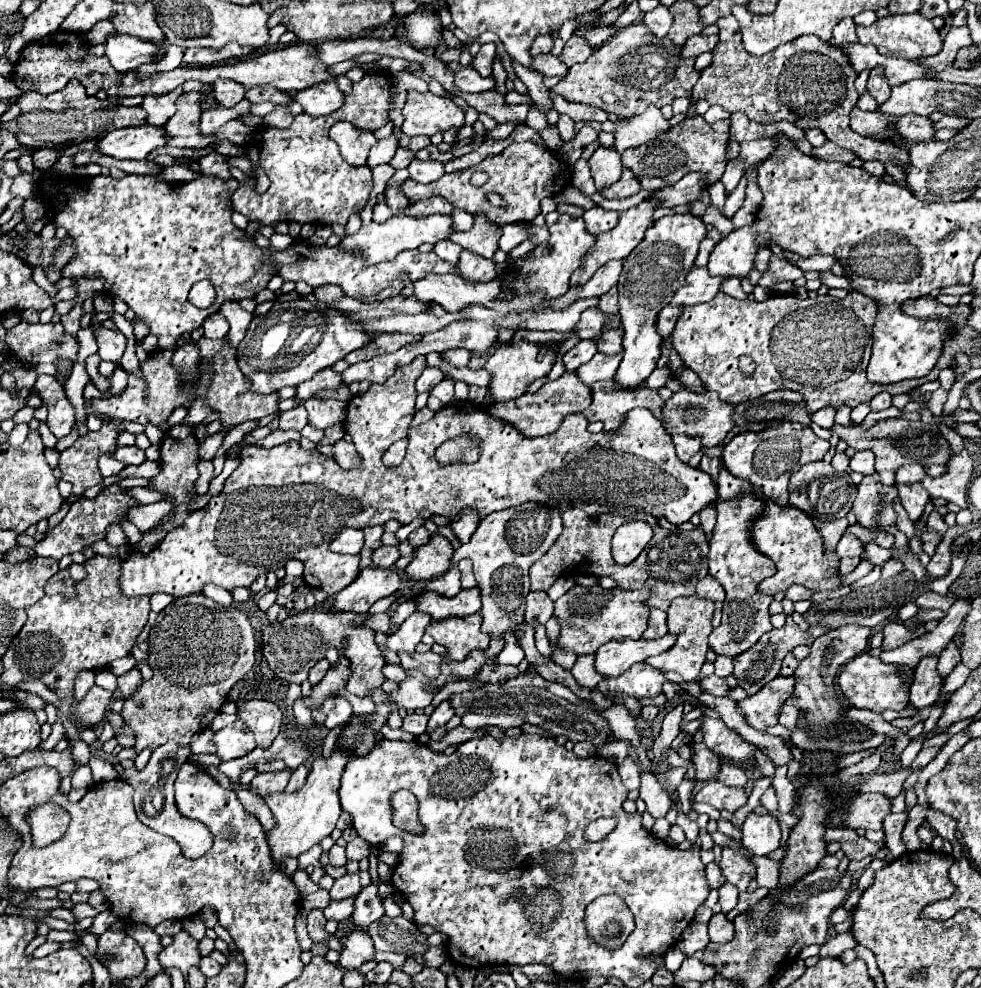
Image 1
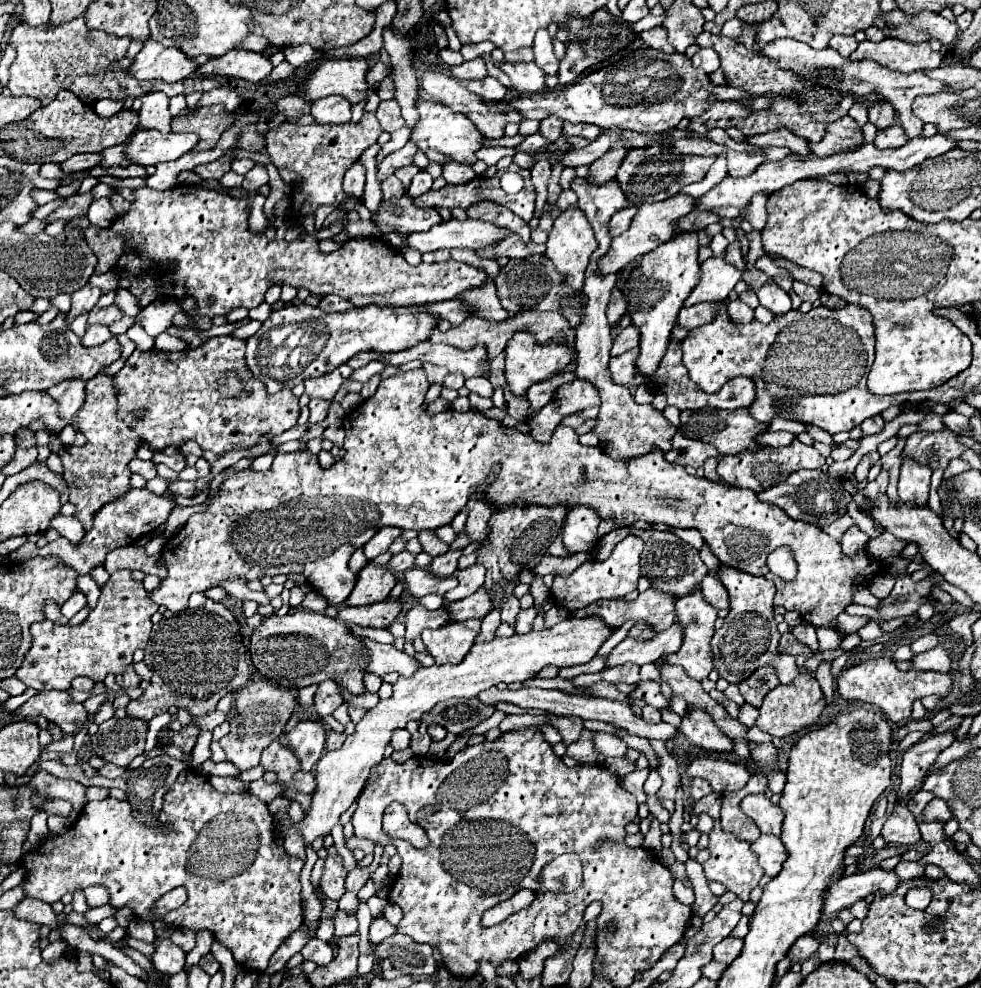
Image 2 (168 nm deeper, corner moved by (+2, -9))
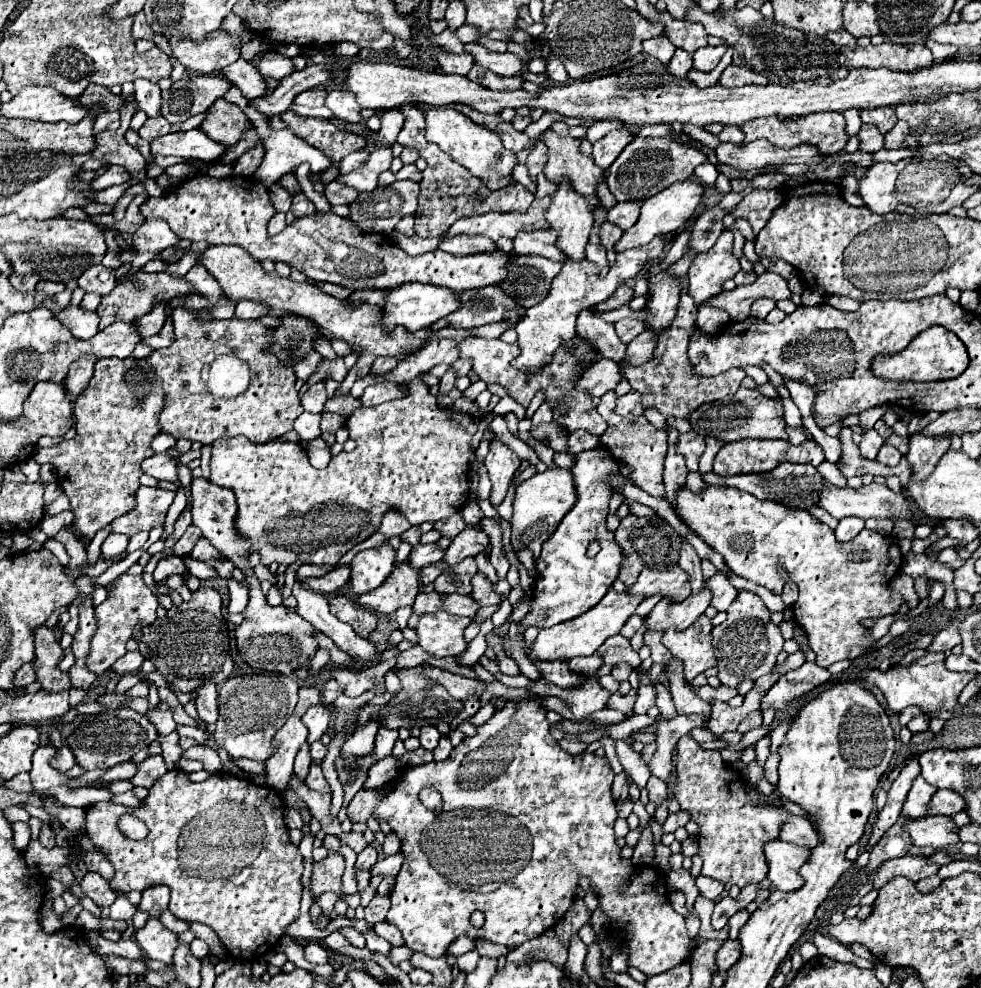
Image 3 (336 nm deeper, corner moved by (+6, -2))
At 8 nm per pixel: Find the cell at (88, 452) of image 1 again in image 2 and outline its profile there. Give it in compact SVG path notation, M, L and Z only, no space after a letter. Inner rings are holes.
M100 373L86 383L86 401L76 415L76 427L84 433L86 445L60 449L58 455L64 465L64 481L70 489L68 501L76 507L74 517L78 517L88 531L92 527L94 515L102 505L116 501L130 487L128 463L136 459L136 451L142 445L142 437L134 435L130 425L118 417L118 399L114 391L114 375Z

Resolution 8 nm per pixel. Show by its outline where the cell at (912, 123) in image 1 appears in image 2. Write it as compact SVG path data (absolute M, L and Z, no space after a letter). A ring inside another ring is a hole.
M892 125L888 129L878 131L878 135L874 139L874 145L878 149L894 149L894 147L902 147L906 141L908 139L904 135L904 129L900 125Z

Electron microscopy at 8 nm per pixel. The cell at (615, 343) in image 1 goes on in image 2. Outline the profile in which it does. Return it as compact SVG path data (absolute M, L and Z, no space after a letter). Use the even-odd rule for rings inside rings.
M626 327L618 333L618 337L614 339L614 345L612 345L612 357L618 357L630 349L638 347L638 327Z

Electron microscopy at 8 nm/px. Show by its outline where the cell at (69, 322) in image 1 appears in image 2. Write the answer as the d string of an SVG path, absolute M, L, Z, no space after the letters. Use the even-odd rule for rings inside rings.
M90 285L74 291L72 293L72 309L68 311L68 321L66 323L70 325L78 315L88 313L98 303L100 297L102 297L102 291L98 287L90 287Z

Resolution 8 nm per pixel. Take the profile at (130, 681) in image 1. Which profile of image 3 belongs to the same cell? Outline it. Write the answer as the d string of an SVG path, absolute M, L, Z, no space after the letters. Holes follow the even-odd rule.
M126 652L122 658L118 658L114 662L112 670L118 672L120 676L124 676L124 674L136 674L140 670L142 662L144 662L144 656L140 652Z

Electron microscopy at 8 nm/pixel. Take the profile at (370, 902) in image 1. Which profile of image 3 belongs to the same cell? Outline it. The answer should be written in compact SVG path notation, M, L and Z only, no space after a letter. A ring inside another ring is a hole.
M378 922L378 924L374 926L374 930L376 930L376 934L378 934L380 938L388 940L392 946L402 946L402 944L404 944L402 934L398 932L398 928L394 928L394 924L388 924L388 922Z

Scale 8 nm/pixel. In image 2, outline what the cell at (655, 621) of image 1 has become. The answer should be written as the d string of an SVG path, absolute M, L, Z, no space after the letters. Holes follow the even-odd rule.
M636 623L628 631L628 637L634 637L634 639L652 639L654 631L650 631L650 627L646 627L646 623Z

